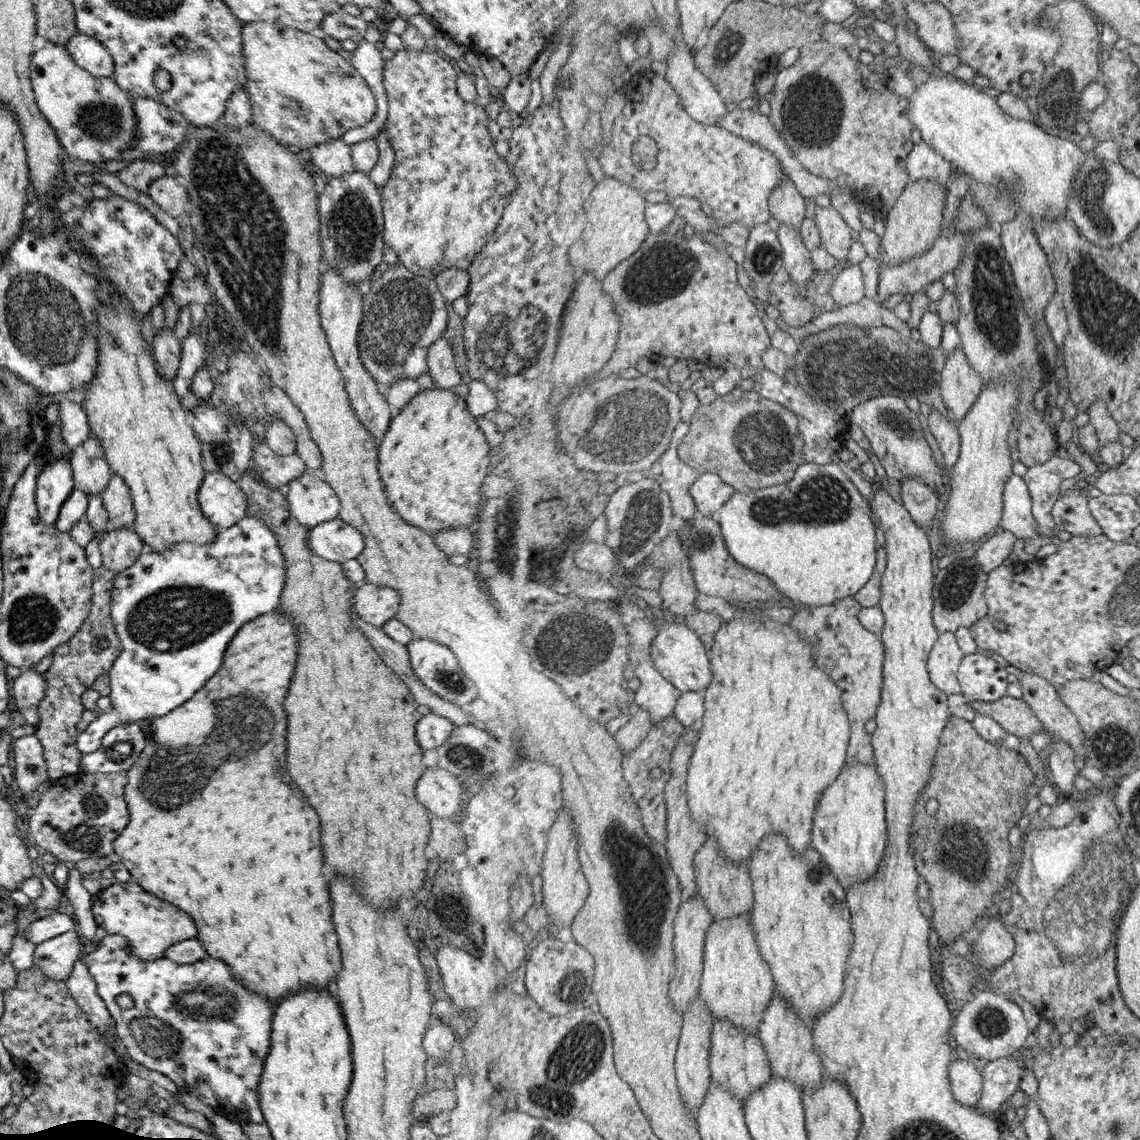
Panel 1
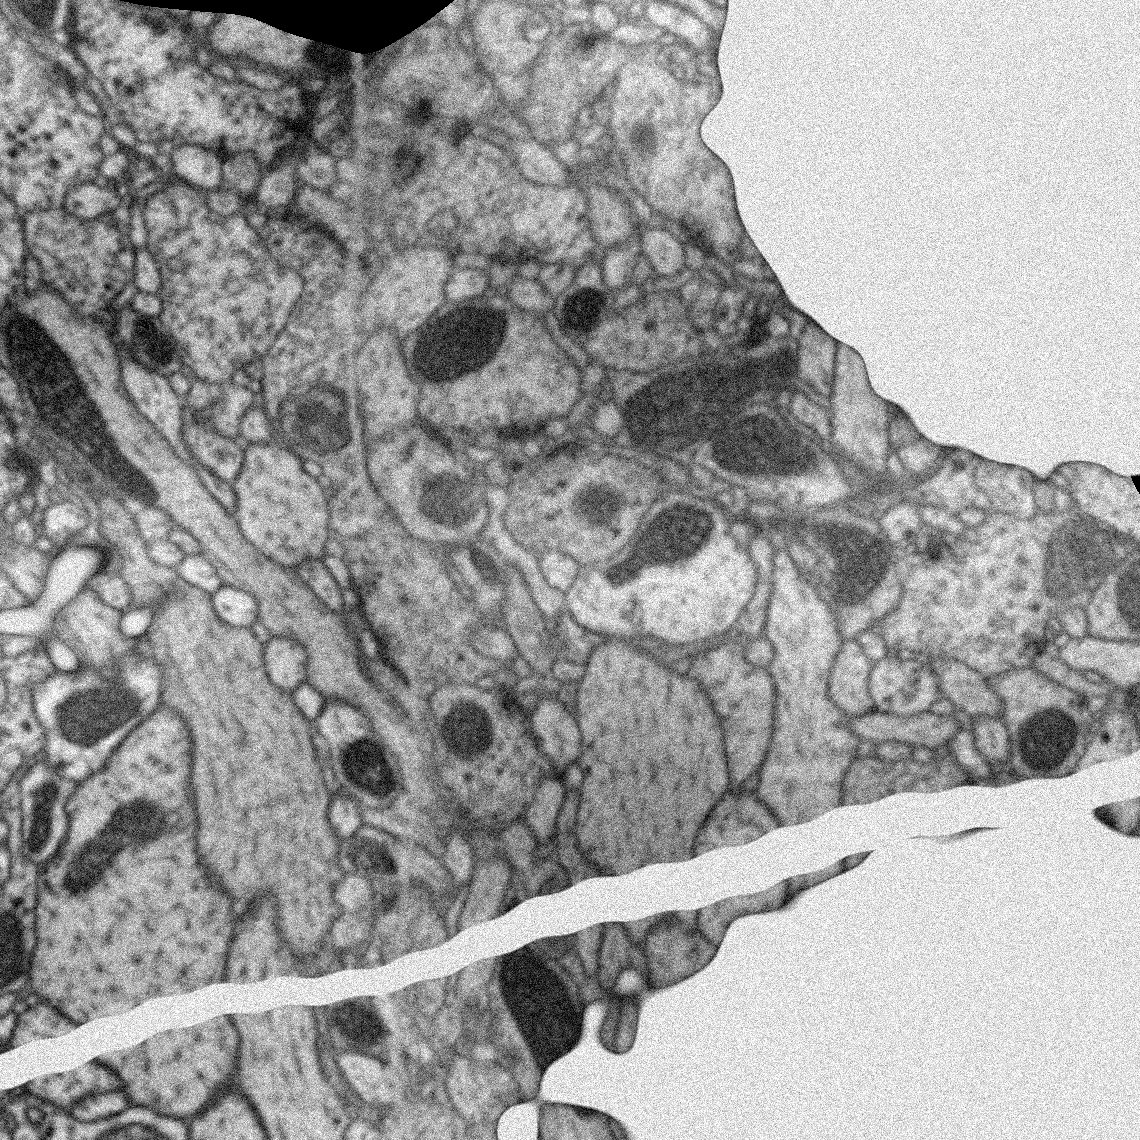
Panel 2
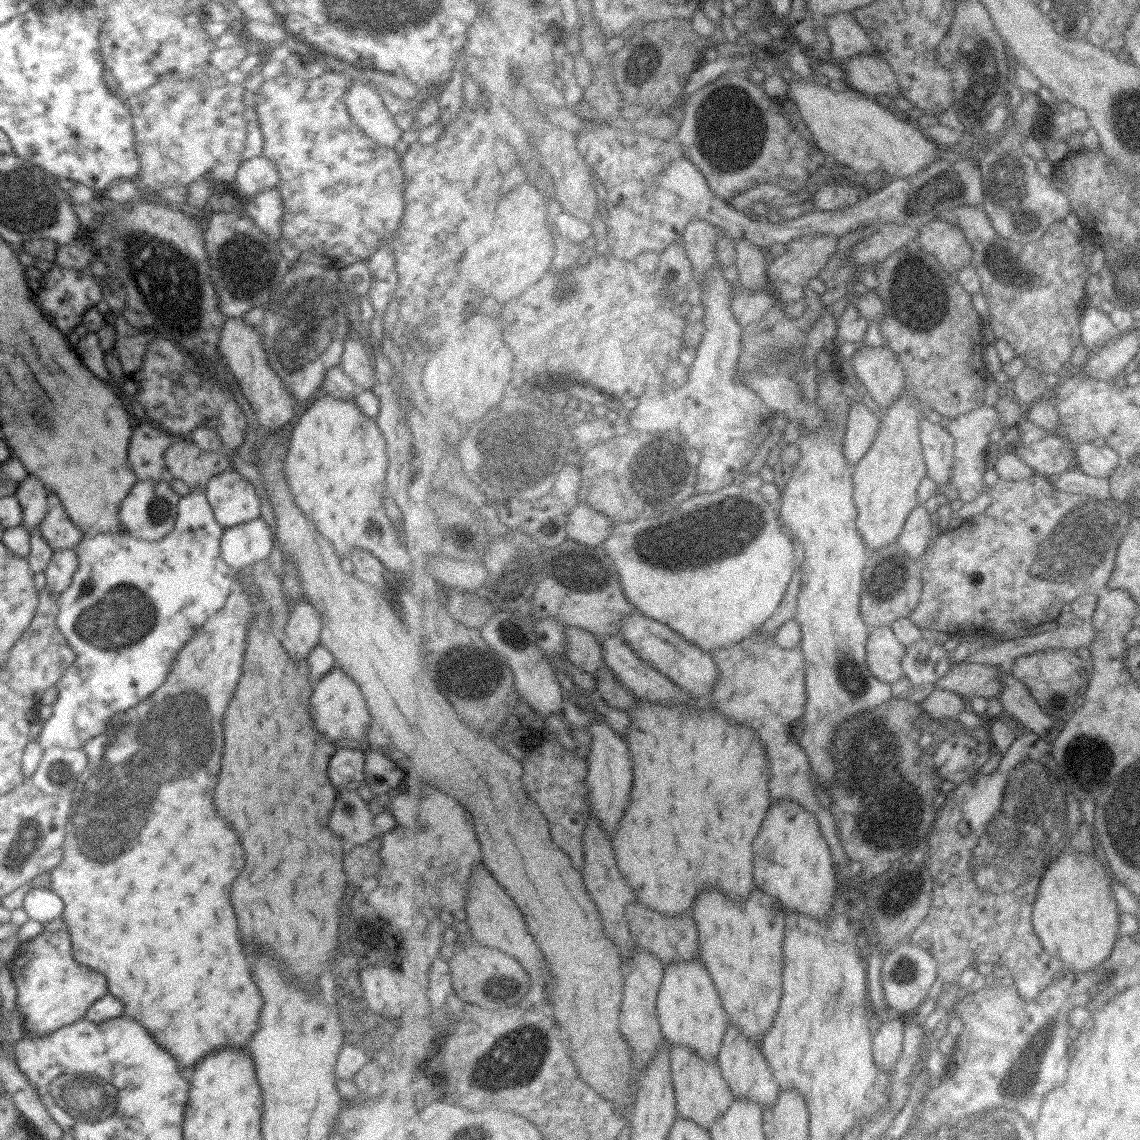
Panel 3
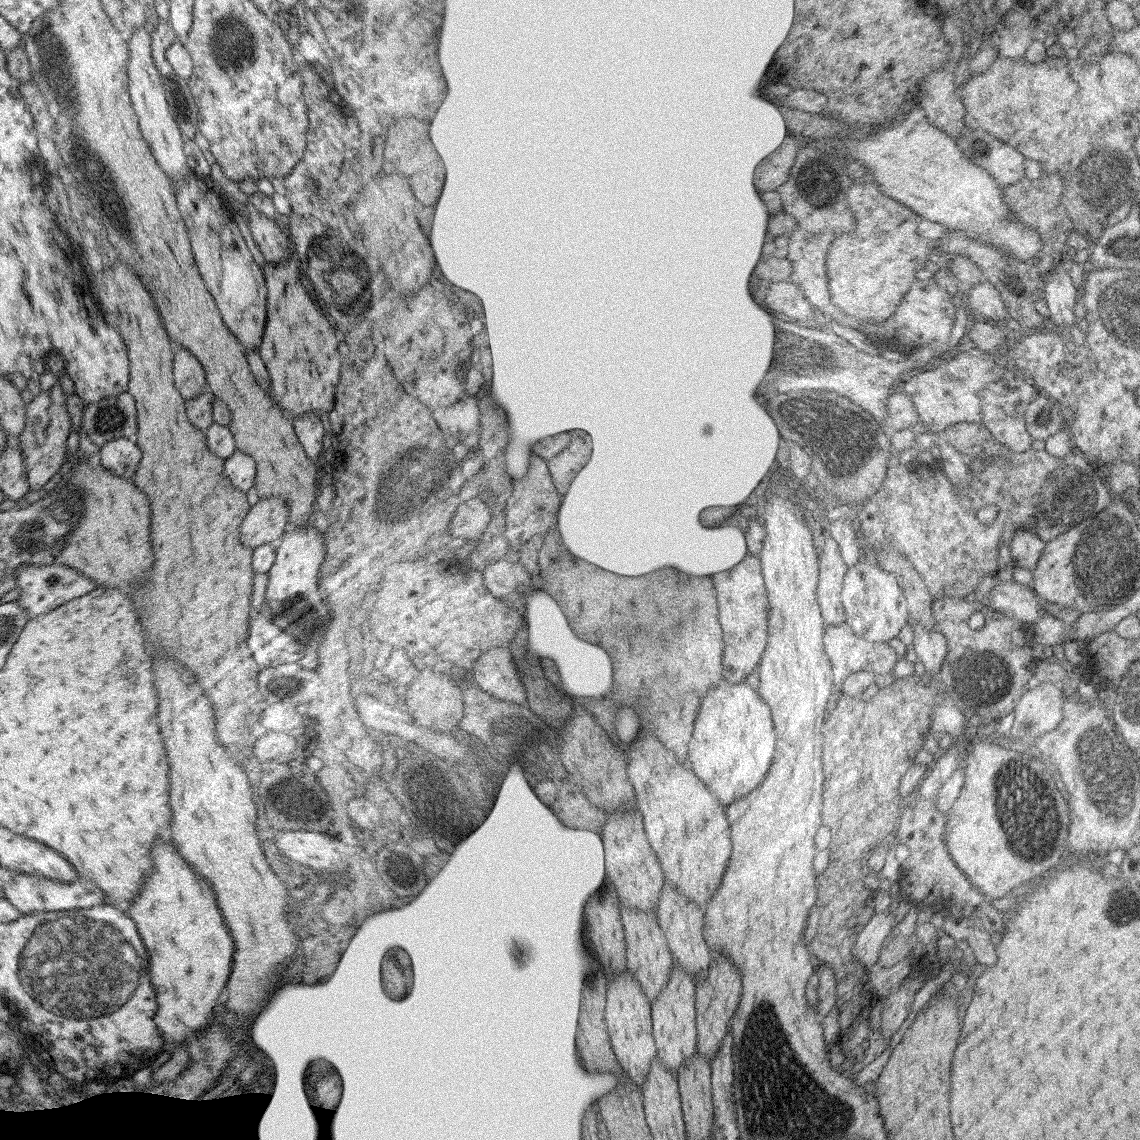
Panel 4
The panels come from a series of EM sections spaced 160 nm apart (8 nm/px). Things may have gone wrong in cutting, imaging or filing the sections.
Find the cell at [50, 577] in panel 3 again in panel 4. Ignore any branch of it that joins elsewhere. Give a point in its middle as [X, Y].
[9, 472]

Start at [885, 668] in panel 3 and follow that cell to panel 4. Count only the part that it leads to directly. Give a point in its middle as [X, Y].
[833, 568]

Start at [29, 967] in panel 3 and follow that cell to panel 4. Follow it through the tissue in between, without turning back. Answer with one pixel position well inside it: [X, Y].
[2, 846]

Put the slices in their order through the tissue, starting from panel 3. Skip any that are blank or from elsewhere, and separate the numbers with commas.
3, 1, 2, 4

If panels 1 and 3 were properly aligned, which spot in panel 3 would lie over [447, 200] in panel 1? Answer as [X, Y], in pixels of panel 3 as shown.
[347, 200]

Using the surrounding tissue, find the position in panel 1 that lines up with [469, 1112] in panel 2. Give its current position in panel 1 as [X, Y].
[549, 998]

